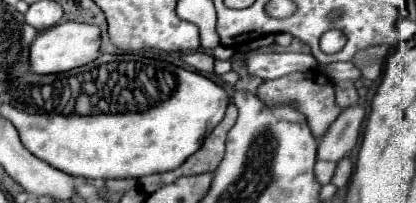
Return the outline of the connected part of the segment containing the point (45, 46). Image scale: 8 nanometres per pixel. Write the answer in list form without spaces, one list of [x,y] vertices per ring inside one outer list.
[[[65,22],[51,26],[39,32],[37,38],[33,40],[29,50],[29,68],[35,74],[57,74],[85,66],[87,62],[93,62],[99,56],[99,44],[101,44],[101,32],[93,24]]]

